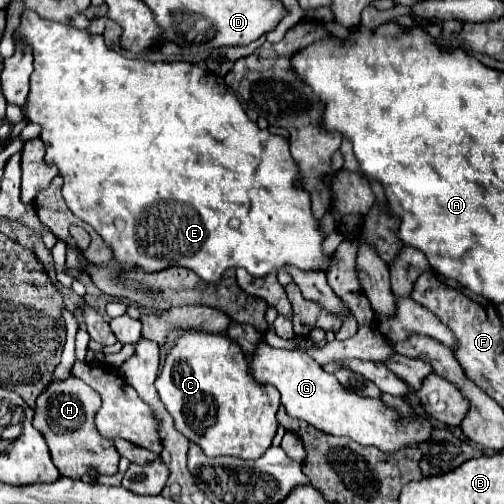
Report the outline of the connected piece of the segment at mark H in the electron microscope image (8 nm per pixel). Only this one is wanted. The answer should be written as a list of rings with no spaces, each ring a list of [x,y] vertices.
[[[68,377],[62,383],[54,383],[50,385],[38,399],[34,405],[34,427],[44,435],[52,461],[58,467],[62,477],[70,477],[70,479],[82,479],[86,475],[90,475],[90,471],[98,471],[98,475],[114,475],[118,471],[118,461],[120,455],[114,449],[110,439],[104,439],[102,435],[98,435],[96,427],[94,427],[94,413],[100,407],[100,395],[88,387],[84,381],[76,379],[76,377]]]

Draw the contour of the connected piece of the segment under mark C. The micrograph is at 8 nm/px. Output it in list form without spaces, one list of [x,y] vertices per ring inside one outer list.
[[[200,331],[182,333],[166,357],[164,369],[156,379],[156,389],[162,403],[166,405],[168,413],[174,419],[176,431],[180,431],[190,443],[198,445],[208,457],[230,455],[238,459],[258,459],[272,445],[272,439],[278,429],[276,411],[280,407],[280,393],[270,385],[254,383],[254,379],[248,373],[246,355],[224,333],[218,335],[208,335]]]

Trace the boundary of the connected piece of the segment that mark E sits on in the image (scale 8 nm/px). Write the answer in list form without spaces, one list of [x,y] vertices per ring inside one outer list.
[[[24,9],[20,15],[20,25],[14,33],[16,45],[28,45],[34,55],[34,73],[30,81],[30,93],[26,101],[26,115],[30,123],[42,127],[40,139],[46,147],[46,163],[58,167],[60,177],[64,179],[62,195],[68,209],[82,221],[90,223],[94,231],[104,239],[104,243],[112,251],[112,259],[120,265],[142,267],[146,273],[158,273],[168,267],[186,267],[200,275],[206,283],[220,283],[222,275],[228,269],[246,269],[254,277],[264,277],[276,269],[282,269],[286,263],[298,269],[322,269],[326,271],[330,265],[330,257],[322,253],[322,233],[318,231],[318,221],[310,211],[310,197],[304,189],[294,187],[298,179],[298,169],[294,159],[290,157],[288,141],[272,135],[270,131],[258,129],[254,121],[250,121],[228,87],[220,87],[216,79],[202,67],[186,63],[186,61],[134,61],[106,47],[102,35],[92,35],[88,29],[76,29],[72,23],[54,23],[42,19],[36,11]]]

